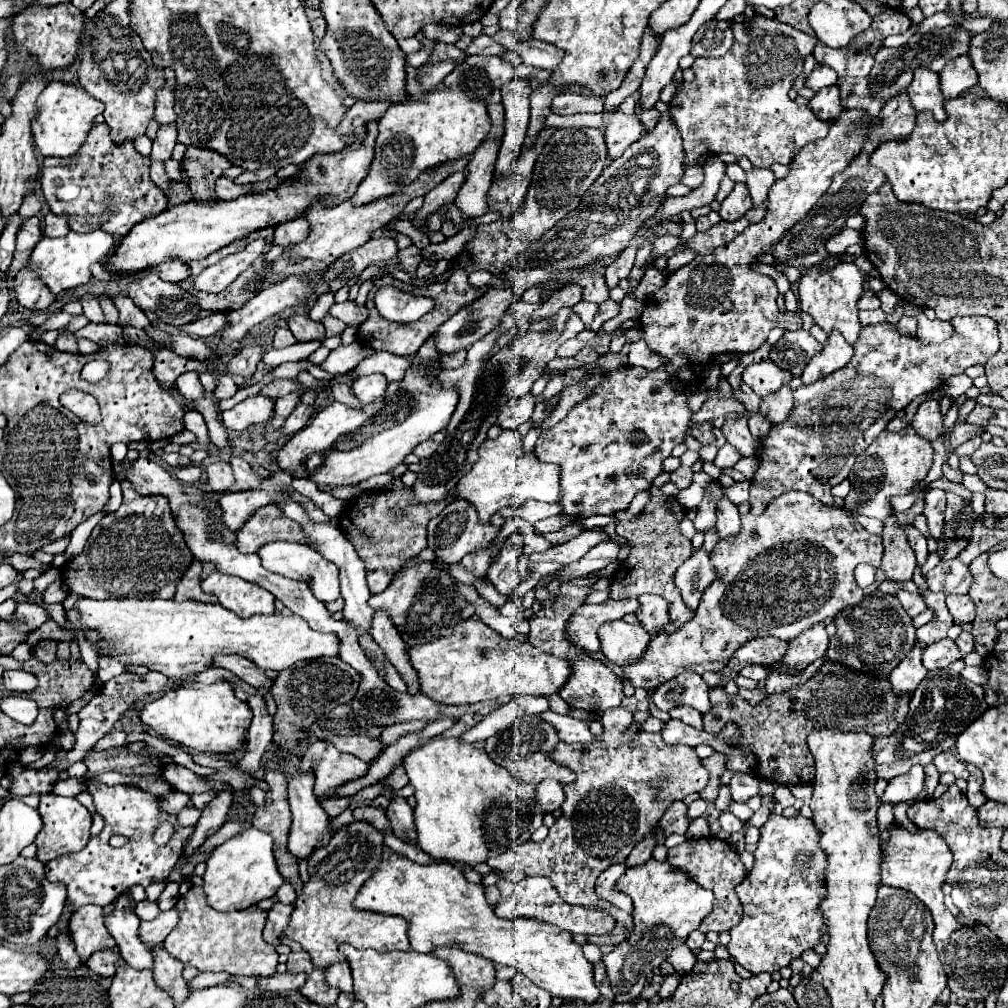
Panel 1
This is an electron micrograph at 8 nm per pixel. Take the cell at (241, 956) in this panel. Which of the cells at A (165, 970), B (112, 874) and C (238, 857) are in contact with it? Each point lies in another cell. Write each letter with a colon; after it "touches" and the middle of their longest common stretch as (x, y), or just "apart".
A: touches (172, 955)
B: apart
C: touches (220, 910)

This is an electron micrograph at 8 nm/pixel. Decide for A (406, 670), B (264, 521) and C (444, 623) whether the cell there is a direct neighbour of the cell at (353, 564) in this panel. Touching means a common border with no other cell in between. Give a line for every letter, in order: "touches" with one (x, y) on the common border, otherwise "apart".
A: touches (370, 620)
B: touches (302, 533)
C: touches (369, 604)

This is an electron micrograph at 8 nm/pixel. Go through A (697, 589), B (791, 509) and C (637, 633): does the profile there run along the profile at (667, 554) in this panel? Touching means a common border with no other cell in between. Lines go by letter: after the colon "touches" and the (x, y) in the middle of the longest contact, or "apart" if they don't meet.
A: touches (677, 587)
B: touches (681, 625)
C: apart

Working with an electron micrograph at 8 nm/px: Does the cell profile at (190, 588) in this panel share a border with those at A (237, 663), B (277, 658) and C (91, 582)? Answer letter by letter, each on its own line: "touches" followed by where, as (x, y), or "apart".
A: apart
B: touches (194, 600)
C: touches (181, 579)

